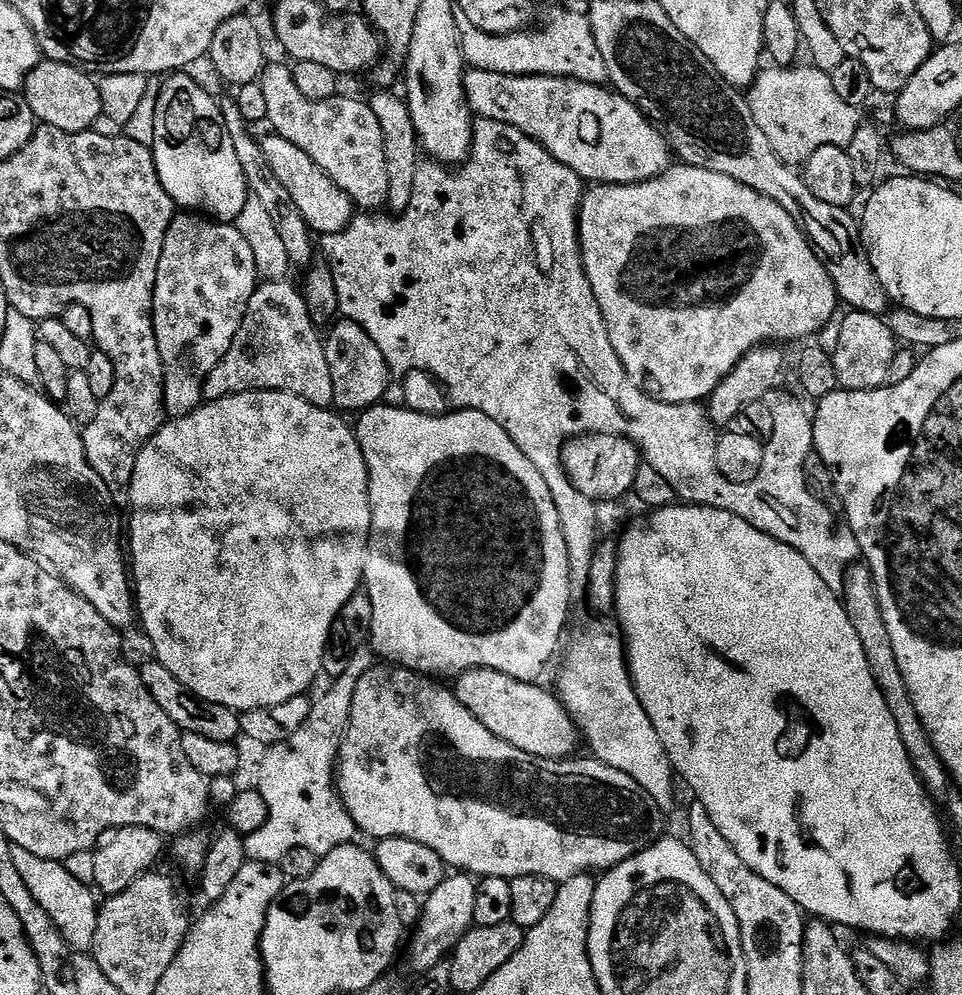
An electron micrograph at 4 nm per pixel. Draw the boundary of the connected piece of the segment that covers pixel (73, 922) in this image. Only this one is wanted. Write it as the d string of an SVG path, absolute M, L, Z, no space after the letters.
M18 846L13 847L12 853L14 866L18 866L18 874L22 874L26 886L30 886L30 894L34 894L42 910L50 914L66 942L79 952L89 953L94 942L94 930L98 930L100 913L98 899L96 900L97 893L91 888L94 886L95 877L93 851L78 851L65 860L64 864L58 860L38 858L38 854L30 854L30 850L23 850Z

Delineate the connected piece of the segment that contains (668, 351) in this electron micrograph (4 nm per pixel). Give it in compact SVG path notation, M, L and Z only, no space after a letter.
M680 162L669 166L661 176L643 180L640 184L598 184L589 187L578 209L578 227L580 257L586 278L594 290L594 298L598 298L610 342L614 342L614 350L628 377L639 384L653 400L661 400L662 403L695 404L707 401L722 378L734 370L734 366L746 353L773 342L784 342L780 340L804 340L822 331L836 312L838 297L834 282L794 218L790 218L790 214L786 214L778 202L758 194L758 190L750 190L750 186L742 186L742 182L734 182L734 178L726 178L726 174L714 174L710 170Z

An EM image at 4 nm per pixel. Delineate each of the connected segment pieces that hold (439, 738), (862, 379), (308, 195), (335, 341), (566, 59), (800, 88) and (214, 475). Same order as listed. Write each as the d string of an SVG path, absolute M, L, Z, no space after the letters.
M376 662L362 678L358 678L358 690L354 690L350 722L344 732L344 741L340 747L338 761L338 789L346 808L349 810L357 829L368 836L376 836L377 841L390 838L406 838L414 842L422 842L430 846L444 860L449 869L471 874L476 878L486 876L501 876L511 880L514 876L541 876L557 882L569 880L585 874L600 874L609 868L617 868L634 854L638 854L649 844L665 835L665 813L660 811L657 804L634 782L634 778L626 778L622 770L614 770L600 760L587 758L569 758L567 760L547 760L526 754L518 750L518 746L510 746L510 742L502 742L462 702L458 702L455 691L451 687L439 688L437 681L431 676L412 672L387 662Z
M849 311L836 332L836 349L831 349L839 387L846 392L869 392L889 383L898 341L884 316Z
M275 134L263 137L260 140L260 146L262 154L266 154L266 162L270 162L270 170L274 170L278 182L282 182L282 186L286 186L290 198L294 198L294 206L298 206L298 210L302 210L302 218L306 218L313 233L326 237L342 231L351 223L354 217L352 199L316 165L314 158L310 158L310 154L306 154L306 150L298 150L298 146L294 146L294 142L286 142L286 138Z
M337 319L331 325L332 333L324 340L326 362L330 362L330 378L334 378L335 407L345 413L359 414L365 408L374 408L388 392L390 373L382 350L360 325L347 319Z
M560 12L548 20L545 28L537 32L525 30L509 36L495 36L478 30L470 18L457 15L456 25L460 35L460 48L471 67L490 70L511 76L566 76L587 84L603 85L608 80L606 62L594 42L594 30L587 15L580 12Z
M798 64L790 67L765 67L757 73L755 82L749 87L746 99L752 116L762 129L762 134L766 134L770 146L774 146L774 154L778 154L778 158L793 166L802 166L810 158L810 154L814 154L814 150L822 150L822 146L847 148L850 138L858 134L864 120L860 114L861 109L848 104L837 93L831 73L814 66Z
M233 392L231 396L221 400L210 400L201 403L190 414L169 419L160 425L158 431L144 444L144 449L138 454L134 466L134 478L130 495L132 495L132 548L130 544L130 576L134 581L134 599L139 623L144 623L144 632L152 643L155 659L160 661L178 682L182 682L198 698L206 702L218 702L218 706L230 706L235 712L246 713L255 708L266 706L278 706L278 702L290 702L290 698L305 695L308 687L316 680L316 675L321 675L324 667L324 651L328 645L328 636L332 633L332 627L340 617L342 606L350 602L354 593L361 591L364 579L364 563L368 557L368 535L372 532L372 507L368 497L368 467L364 461L364 455L360 444L356 441L355 431L343 420L343 415L327 408L319 408L310 402L306 402L293 392Z

